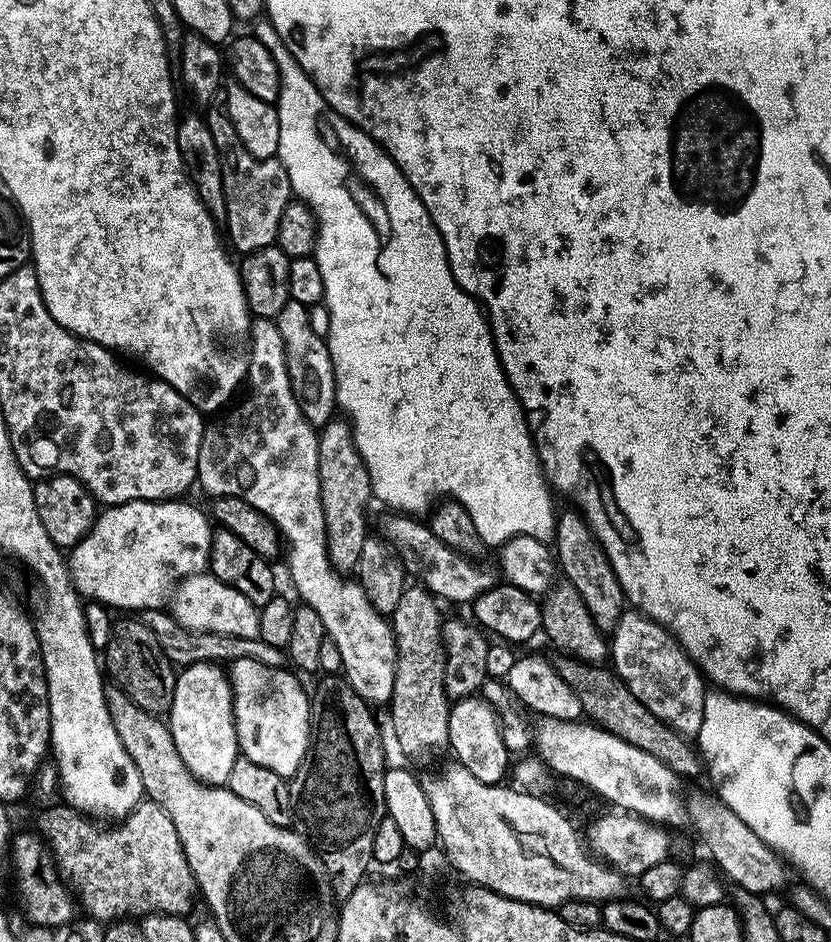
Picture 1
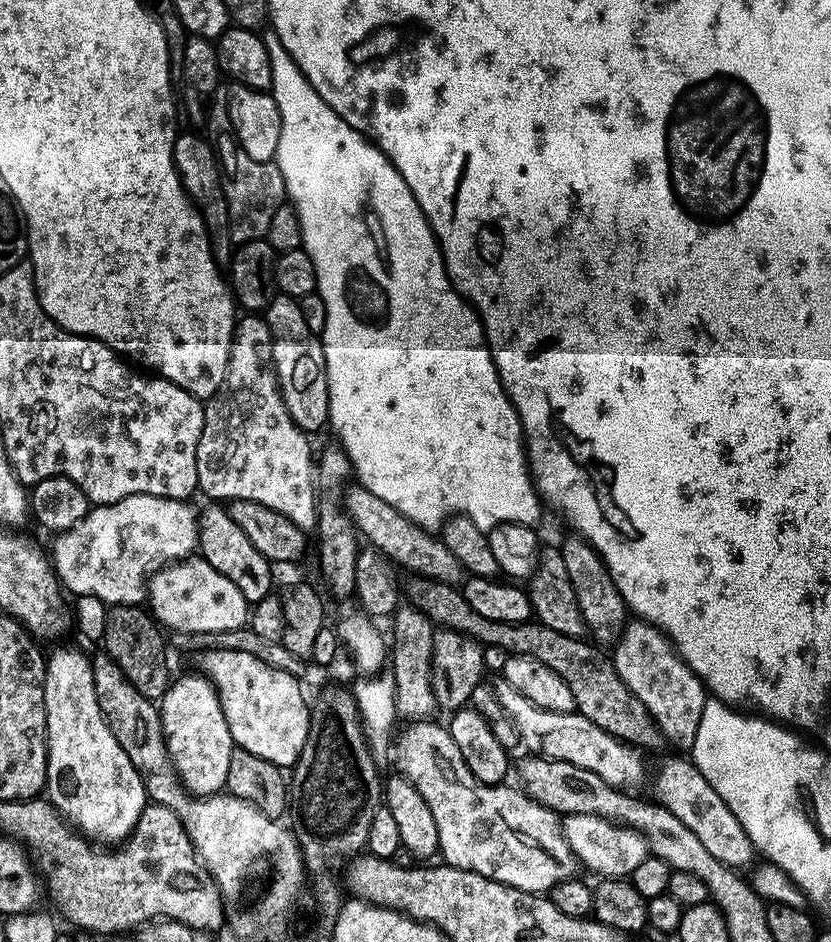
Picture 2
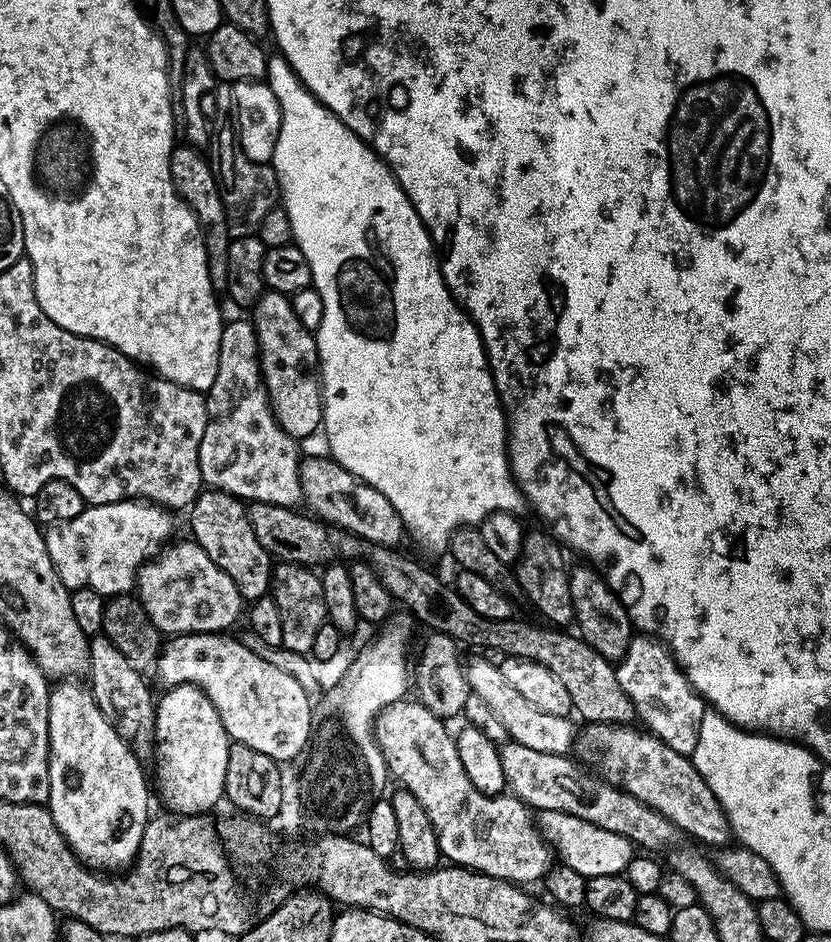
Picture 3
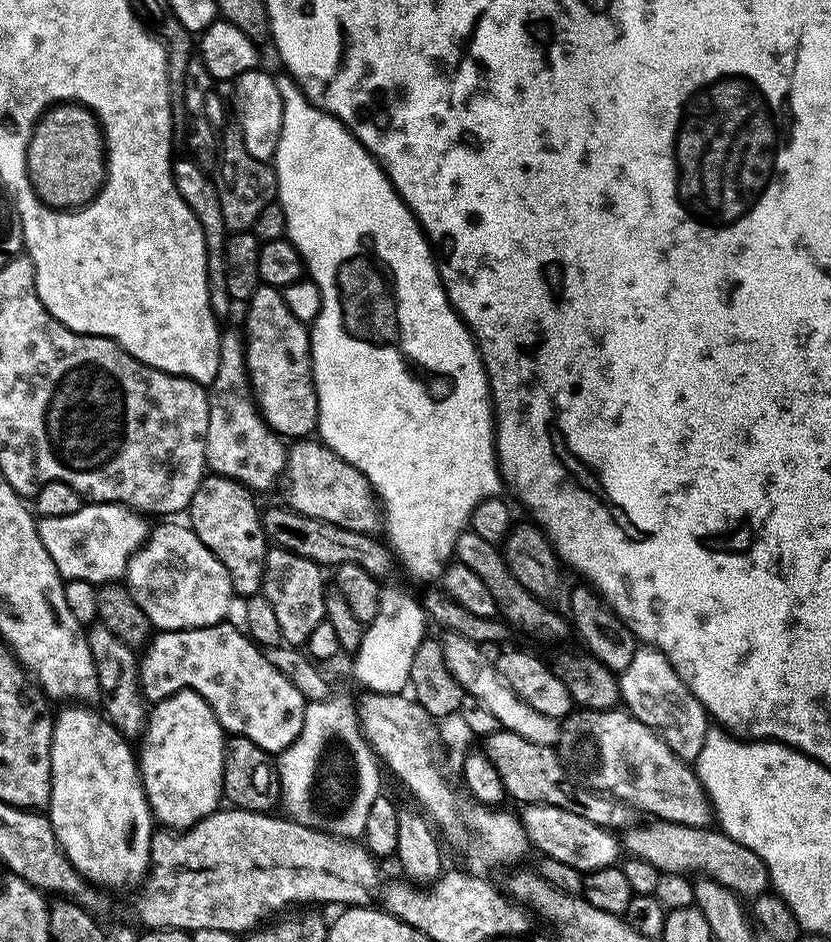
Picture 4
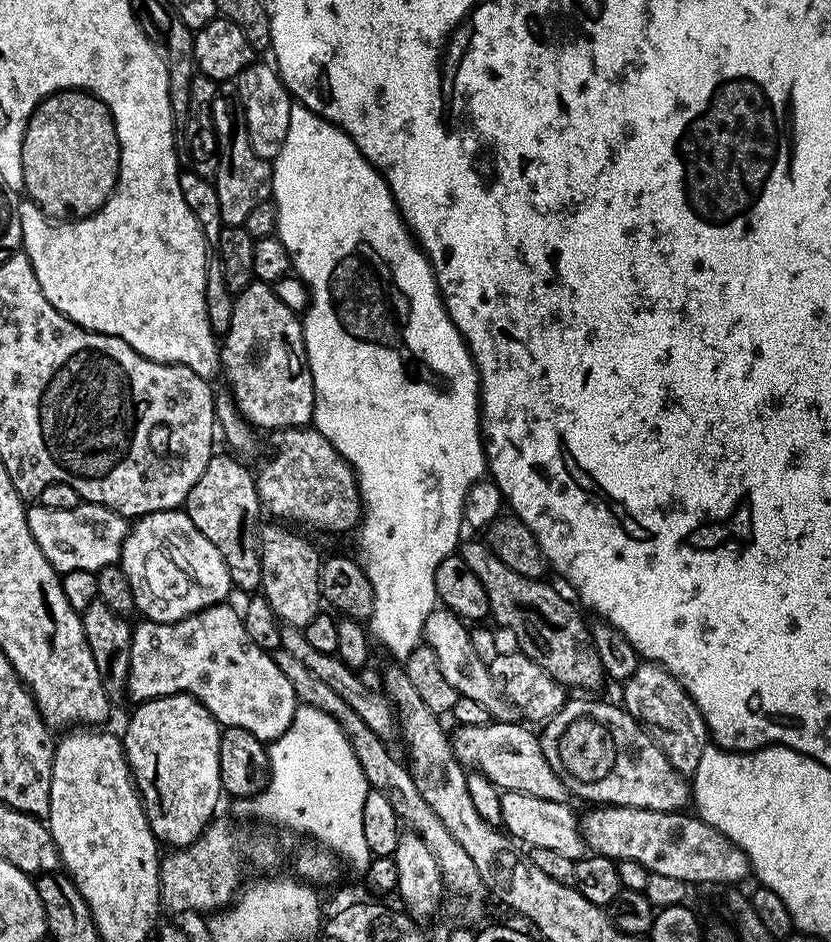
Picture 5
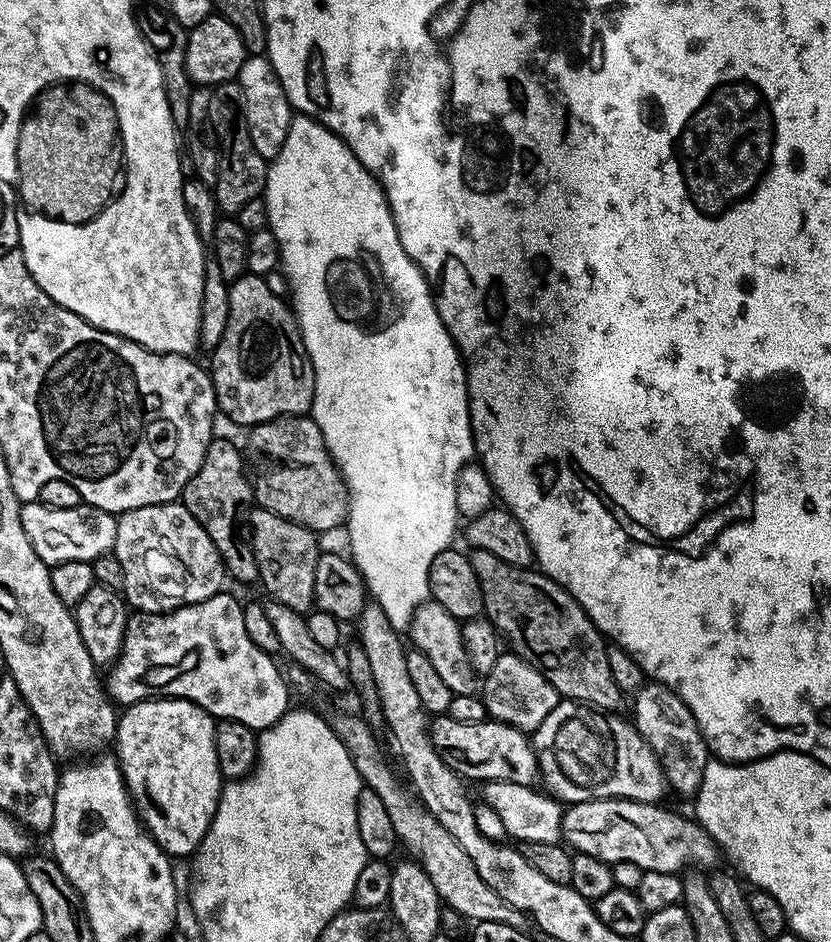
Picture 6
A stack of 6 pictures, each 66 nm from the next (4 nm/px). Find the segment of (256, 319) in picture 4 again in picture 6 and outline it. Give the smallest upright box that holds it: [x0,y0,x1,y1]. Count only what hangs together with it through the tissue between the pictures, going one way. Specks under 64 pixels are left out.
[210,276,314,426]

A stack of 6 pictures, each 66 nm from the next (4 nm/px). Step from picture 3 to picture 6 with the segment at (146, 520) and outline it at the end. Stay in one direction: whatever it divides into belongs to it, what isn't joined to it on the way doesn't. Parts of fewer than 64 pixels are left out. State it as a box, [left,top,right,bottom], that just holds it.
[20,502,117,566]

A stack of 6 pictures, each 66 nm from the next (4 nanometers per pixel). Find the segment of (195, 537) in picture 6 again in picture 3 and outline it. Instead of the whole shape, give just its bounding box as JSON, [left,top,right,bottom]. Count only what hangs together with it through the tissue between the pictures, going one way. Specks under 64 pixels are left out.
[134,543,220,634]

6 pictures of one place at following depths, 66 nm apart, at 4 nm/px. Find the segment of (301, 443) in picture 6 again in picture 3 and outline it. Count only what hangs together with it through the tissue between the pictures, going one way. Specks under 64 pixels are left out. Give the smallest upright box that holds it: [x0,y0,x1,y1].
[300,455,398,545]

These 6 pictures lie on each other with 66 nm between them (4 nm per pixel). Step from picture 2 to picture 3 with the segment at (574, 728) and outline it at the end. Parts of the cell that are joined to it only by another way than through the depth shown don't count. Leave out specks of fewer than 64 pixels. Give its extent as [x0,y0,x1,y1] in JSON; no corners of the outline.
[464,655,574,756]

